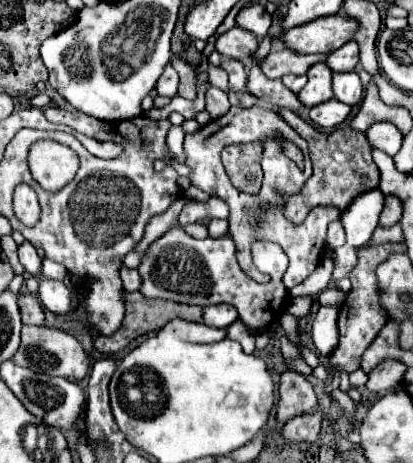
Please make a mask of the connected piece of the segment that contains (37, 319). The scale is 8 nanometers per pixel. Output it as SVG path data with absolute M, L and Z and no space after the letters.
M26 293L20 297L20 313L22 313L22 323L26 323L26 325L44 325L46 323L44 309L36 295Z

